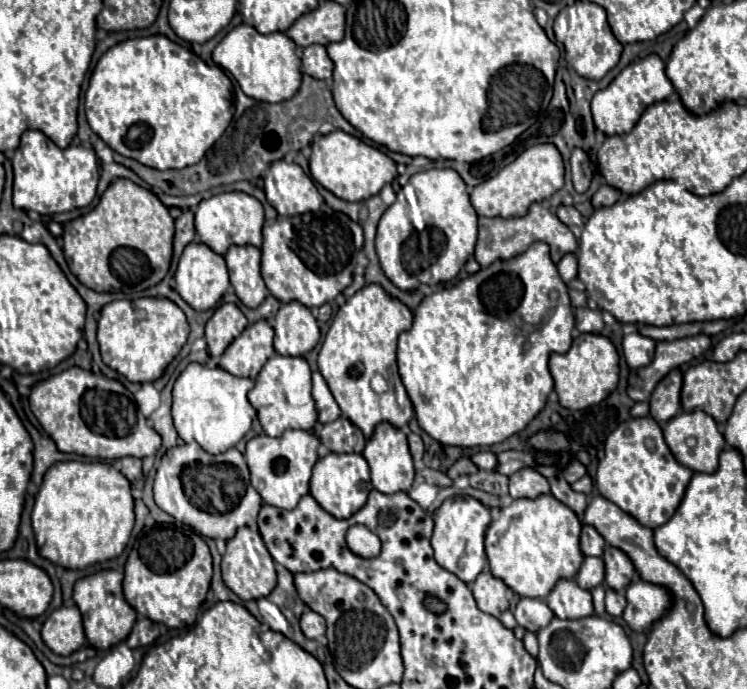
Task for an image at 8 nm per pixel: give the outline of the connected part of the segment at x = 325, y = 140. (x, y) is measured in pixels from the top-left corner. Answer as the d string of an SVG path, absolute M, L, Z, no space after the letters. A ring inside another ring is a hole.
M335 130L325 136L317 134L313 138L309 168L311 168L311 176L323 188L333 192L337 198L349 202L363 202L365 198L379 194L379 190L397 176L395 162L387 154L343 130Z

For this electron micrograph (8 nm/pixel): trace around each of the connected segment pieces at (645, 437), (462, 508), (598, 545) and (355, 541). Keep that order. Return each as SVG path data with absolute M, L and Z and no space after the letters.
M651 418L621 422L605 442L605 456L599 460L595 484L601 496L637 518L643 526L659 528L677 510L693 472L679 464L663 440L661 426Z
M459 496L459 498L447 498L437 510L435 510L435 530L431 538L431 546L435 550L435 560L445 570L453 572L463 582L473 582L481 570L487 566L487 554L483 550L483 536L485 528L491 522L489 508L483 506L473 496Z
M585 524L581 530L581 550L585 556L603 556L605 550L603 536L589 524Z
M351 526L347 530L347 546L361 558L375 558L381 552L381 541L367 526Z

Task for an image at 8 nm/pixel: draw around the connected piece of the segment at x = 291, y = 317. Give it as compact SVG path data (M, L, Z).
M299 302L283 304L273 320L275 352L281 356L303 356L319 342L319 326L311 310Z

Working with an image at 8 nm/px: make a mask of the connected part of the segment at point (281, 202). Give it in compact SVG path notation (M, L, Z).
M271 162L263 182L265 196L279 214L305 214L319 210L319 206L323 204L323 198L317 192L313 180L295 162Z

